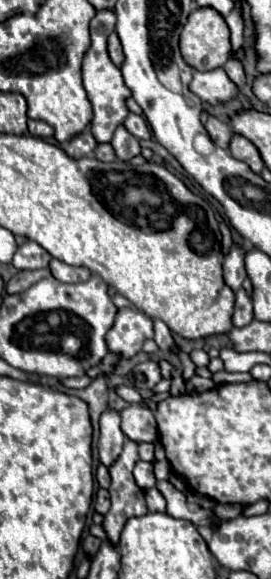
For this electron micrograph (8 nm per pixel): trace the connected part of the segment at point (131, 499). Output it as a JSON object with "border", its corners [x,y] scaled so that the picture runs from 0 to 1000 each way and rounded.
{"border":[[[469,758],[454,782],[402,807],[402,817],[410,817],[410,841],[402,841],[410,879],[380,896],[380,914],[395,921],[395,934],[417,945],[432,941],[439,924],[446,924],[469,896],[542,886],[535,851],[528,851],[528,845],[513,845],[498,838],[498,827],[491,827],[491,807],[506,796],[513,796],[506,765]]]}

